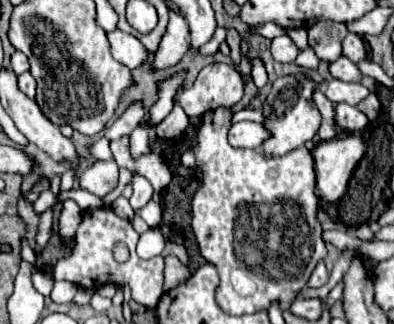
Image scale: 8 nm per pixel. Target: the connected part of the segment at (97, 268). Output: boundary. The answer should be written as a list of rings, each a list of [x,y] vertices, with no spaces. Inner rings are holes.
[[[100,208],[100,210],[90,210],[84,214],[78,230],[76,230],[76,246],[72,250],[70,258],[58,260],[54,266],[54,280],[68,280],[76,286],[82,288],[98,288],[102,284],[130,284],[132,288],[132,298],[136,304],[146,306],[146,308],[156,308],[160,296],[164,294],[162,282],[164,282],[164,258],[154,256],[152,260],[142,260],[136,254],[136,242],[138,242],[138,232],[132,228],[128,220],[118,218],[114,212]],[[116,242],[126,242],[130,248],[130,260],[126,264],[118,264],[112,258],[112,248]]]

